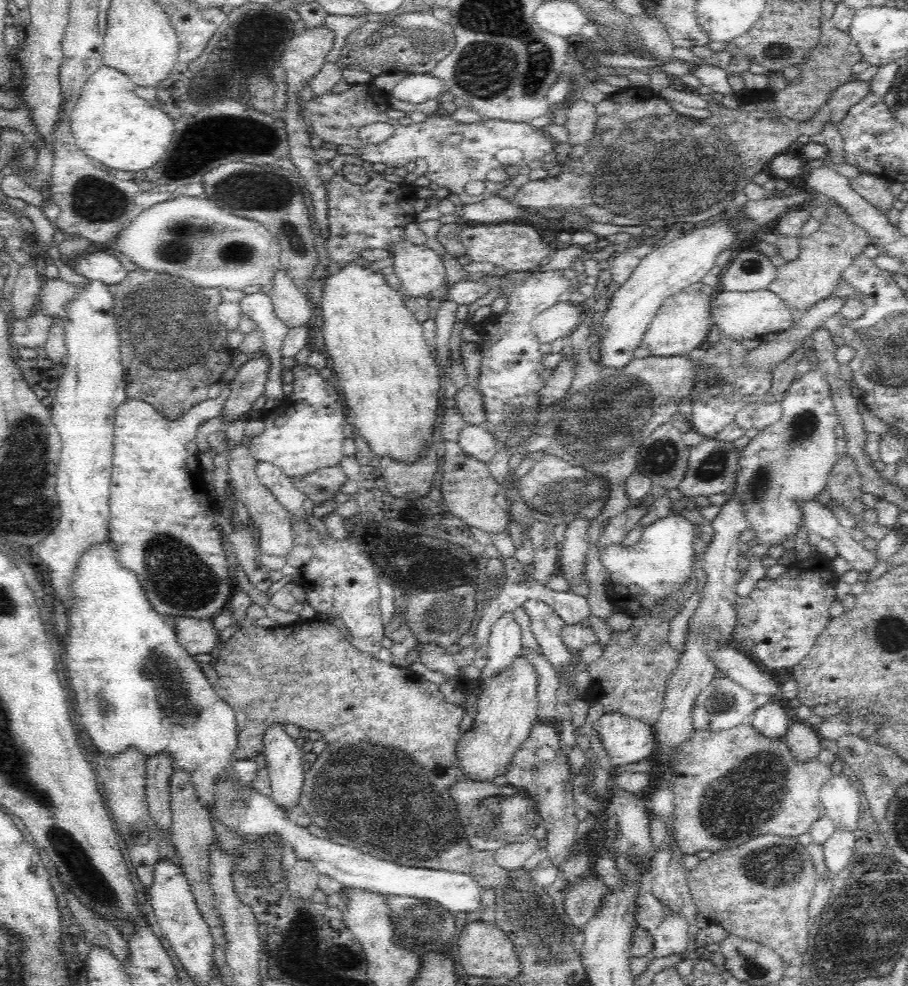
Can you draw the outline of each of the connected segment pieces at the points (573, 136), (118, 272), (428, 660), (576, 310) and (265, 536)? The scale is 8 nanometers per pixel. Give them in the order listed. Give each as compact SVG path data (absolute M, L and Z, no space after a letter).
M579 97L574 102L566 103L565 108L567 122L564 128L568 130L572 145L587 146L588 142L593 139L594 124L598 120L595 105Z
M97 249L82 256L74 264L74 270L86 276L88 280L97 280L106 286L120 284L128 278L128 270L111 251L107 250Z
M417 644L416 650L419 651L419 660L426 666L436 672L440 672L448 679L456 678L463 674L463 669L460 668L454 660L454 655L460 651L459 645L454 644L450 648L442 648L437 644Z
M556 302L534 317L531 331L540 344L552 344L555 340L570 337L581 324L582 318L582 307L571 302Z
M242 442L233 444L227 452L227 461L229 464L229 482L233 484L233 487L237 490L237 495L240 503L246 507L249 514L252 526L255 529L253 533L254 541L258 542L261 553L272 554L272 556L288 557L293 554L293 540L291 535L291 514L277 501L277 498L258 480L256 474L256 466L258 463L253 459L250 454L250 449Z

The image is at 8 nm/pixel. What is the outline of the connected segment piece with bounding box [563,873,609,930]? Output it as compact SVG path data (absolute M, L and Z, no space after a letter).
M594 874L577 882L575 887L569 883L566 892L565 908L572 923L580 930L599 909L604 893L608 891L606 884Z

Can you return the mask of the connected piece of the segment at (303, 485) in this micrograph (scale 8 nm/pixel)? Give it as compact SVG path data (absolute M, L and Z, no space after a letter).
M338 464L330 468L322 468L302 480L292 480L292 482L302 493L306 494L307 498L316 504L322 504L328 498L334 497L336 492L340 492L340 488L348 479L349 477Z

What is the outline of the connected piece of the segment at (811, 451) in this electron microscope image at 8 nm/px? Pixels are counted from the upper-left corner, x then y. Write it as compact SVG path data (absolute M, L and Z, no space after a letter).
M812 359L813 366L812 372L806 375L799 374L803 376L803 379L794 383L790 386L790 388L786 391L780 405L782 405L782 409L784 409L784 413L782 414L782 418L776 422L776 424L770 425L768 428L759 432L745 447L743 447L741 453L741 458L739 463L737 464L737 473L735 476L735 497L740 501L742 505L742 512L744 513L744 520L746 521L746 530L752 530L754 532L754 538L757 544L761 544L765 546L768 551L770 548L776 548L777 546L782 547L784 542L792 542L792 540L796 540L796 536L800 534L800 528L802 528L802 524L804 524L804 506L808 504L808 502L820 502L820 494L824 494L827 491L827 478L831 468L836 464L836 461L839 459L838 451L836 446L836 432L834 429L836 425L839 423L838 415L836 412L836 407L834 406L831 390L829 389L827 380L825 379L825 372L822 372L822 366L816 364L815 359Z

